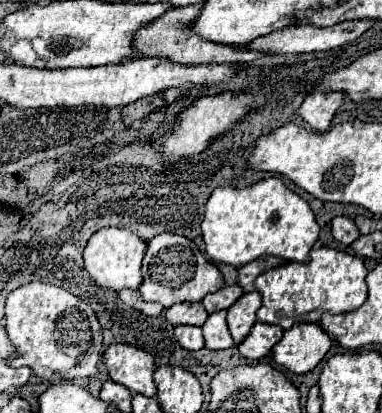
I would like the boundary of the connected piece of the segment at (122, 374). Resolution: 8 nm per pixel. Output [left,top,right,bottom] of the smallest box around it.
[104,344,156,394]

